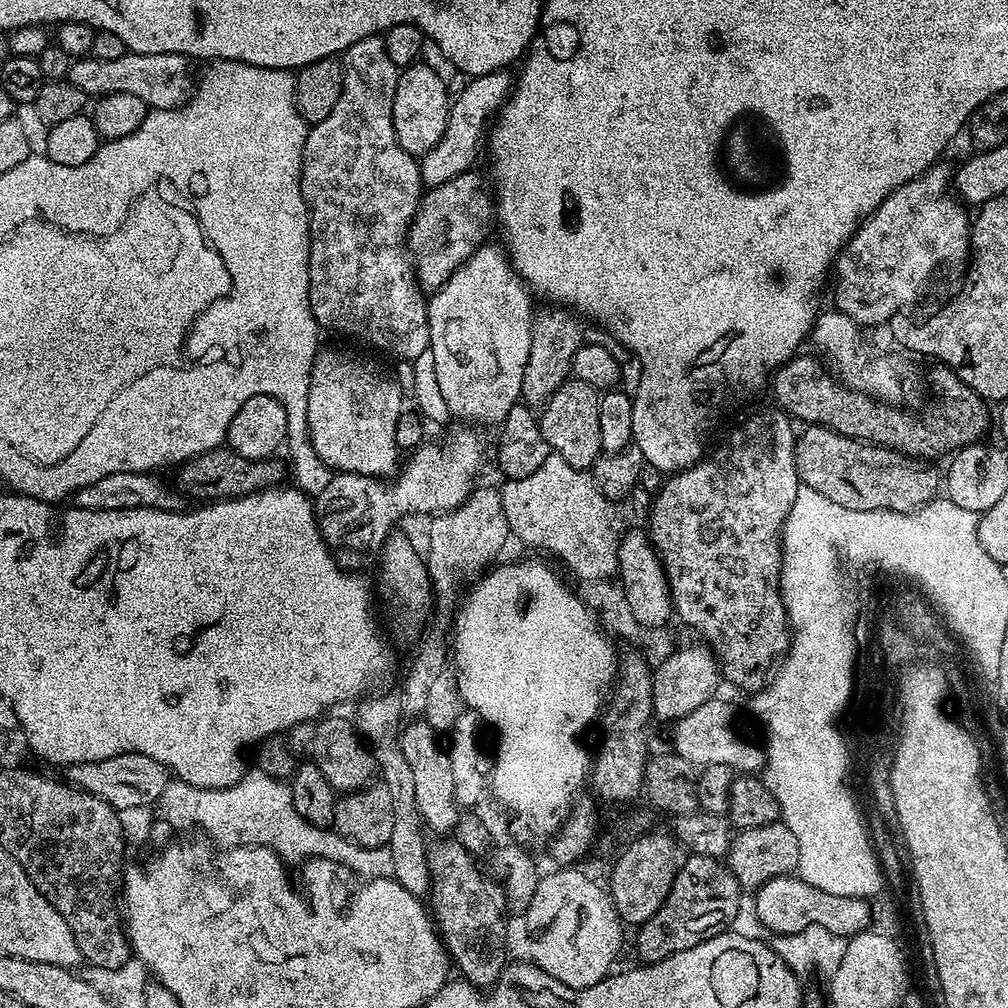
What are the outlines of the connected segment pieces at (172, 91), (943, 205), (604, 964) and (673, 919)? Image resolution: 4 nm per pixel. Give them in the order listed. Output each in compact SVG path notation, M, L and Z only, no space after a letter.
M125 51L122 58L98 58L90 55L71 61L67 80L89 98L99 98L110 94L134 94L142 98L149 109L170 110L180 108L194 91L194 72L188 69L189 57L178 54L138 54Z
M944 162L933 164L917 180L903 184L890 193L848 239L834 265L835 307L845 312L855 324L884 324L895 312L900 312L911 304L936 300L944 295L947 297L961 287L970 267L970 216L964 213L965 205L950 191L953 180L951 167L948 169Z
M562 866L539 879L529 904L523 911L525 956L556 981L572 989L586 989L596 985L609 975L616 956L622 948L623 921L612 904L611 895L598 886L586 873L576 866Z
M689 855L679 868L678 874L675 875L674 883L665 902L646 923L639 925L635 931L637 934L634 946L641 959L639 961L644 964L656 963L662 958L669 957L670 954L688 950L690 947L698 945L699 942L716 935L725 929L729 925L727 923L737 914L740 895L742 895L741 886L725 863L722 863L717 857Z

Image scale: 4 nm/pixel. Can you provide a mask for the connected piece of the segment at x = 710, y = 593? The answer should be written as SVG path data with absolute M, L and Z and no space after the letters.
M775 411L760 412L757 416L750 417L741 428L733 430L732 437L729 438L725 448L718 449L713 456L705 455L697 460L691 468L684 469L683 472L669 475L653 495L651 508L646 513L646 521L648 520L646 533L663 564L675 615L678 618L680 615L681 622L689 624L705 640L701 641L715 656L719 675L723 679L725 676L736 688L752 688L751 690L759 690L764 687L770 669L787 653L790 643L788 615L780 597L780 534L784 531L784 522L790 512L790 506L794 504L794 498L802 485L800 475L796 472L797 433L792 432L793 421L787 412Z

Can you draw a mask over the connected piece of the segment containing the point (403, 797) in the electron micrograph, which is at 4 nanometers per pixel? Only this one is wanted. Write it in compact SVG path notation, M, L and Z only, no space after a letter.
M385 691L383 694L372 694L361 699L356 706L354 727L376 759L379 779L386 786L386 790L390 790L390 802L394 806L394 831L390 833L386 845L394 862L392 876L403 888L410 890L410 894L421 898L427 897L432 882L432 875L428 869L429 847L424 844L426 834L422 829L418 806L414 802L414 777L400 749L402 727L400 704L396 704L396 700L392 700L392 695Z

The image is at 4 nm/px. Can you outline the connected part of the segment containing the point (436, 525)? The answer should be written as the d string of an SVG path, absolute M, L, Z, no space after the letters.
M475 487L459 507L437 513L429 522L425 564L433 593L448 600L455 596L460 582L466 576L487 569L510 538L500 493L496 488Z

